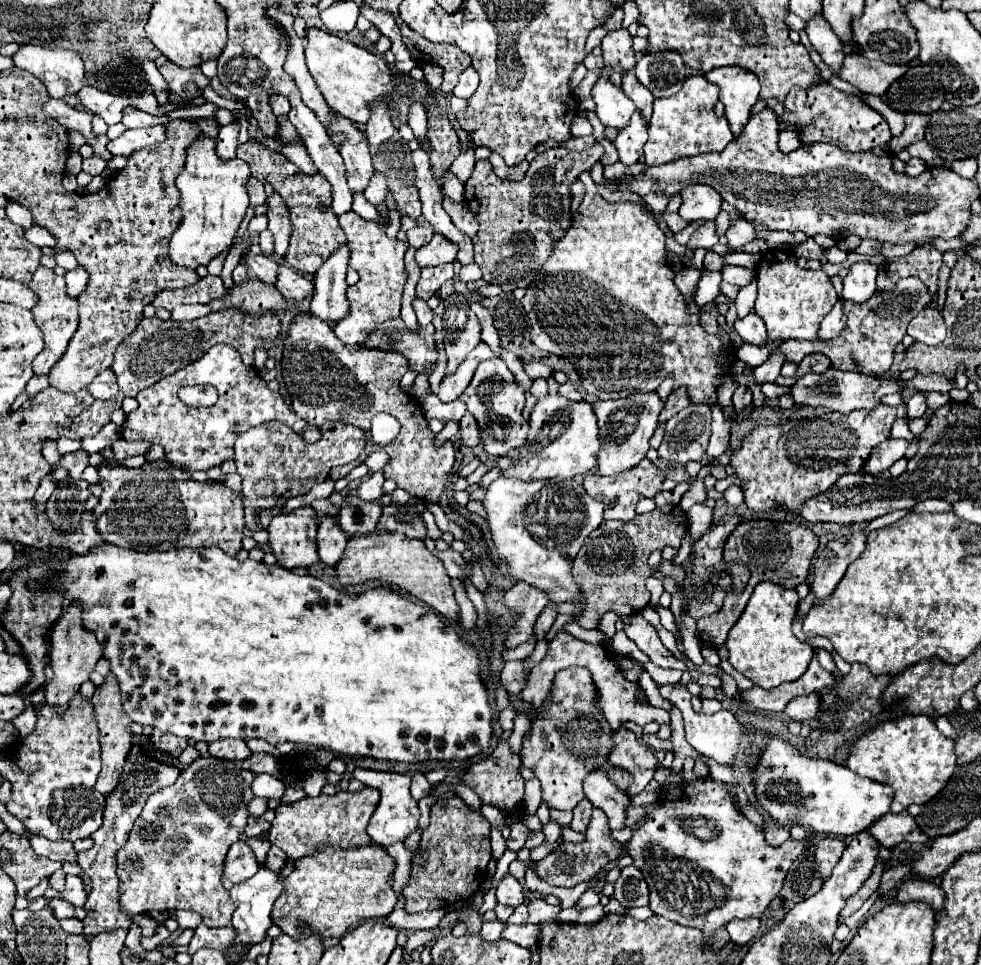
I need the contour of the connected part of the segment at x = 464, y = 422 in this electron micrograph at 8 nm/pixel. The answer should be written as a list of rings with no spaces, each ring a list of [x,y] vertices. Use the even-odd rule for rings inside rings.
[[[465,413],[463,419],[459,421],[459,427],[461,427],[461,443],[467,445],[467,447],[475,447],[479,445],[479,427],[475,425],[475,419]]]

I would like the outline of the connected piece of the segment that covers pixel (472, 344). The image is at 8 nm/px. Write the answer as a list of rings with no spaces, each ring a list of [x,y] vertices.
[[[461,293],[445,299],[445,321],[447,339],[443,339],[443,347],[447,353],[447,371],[455,373],[457,365],[481,343],[481,323]]]

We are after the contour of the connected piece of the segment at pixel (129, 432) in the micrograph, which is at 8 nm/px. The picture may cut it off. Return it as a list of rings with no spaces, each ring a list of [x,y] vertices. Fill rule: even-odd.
[[[227,345],[211,347],[199,361],[159,379],[155,385],[139,391],[135,399],[139,407],[131,411],[121,425],[121,437],[125,441],[147,441],[151,445],[161,445],[165,449],[165,461],[185,471],[207,471],[211,467],[219,467],[227,459],[233,459],[233,443],[239,433],[245,433],[247,429],[271,419],[285,423],[295,433],[303,435],[307,443],[317,443],[321,439],[319,427],[303,423],[287,407],[283,395],[279,391],[271,391],[259,373],[253,367],[247,367],[239,359],[239,353]],[[191,383],[211,383],[219,391],[219,401],[209,409],[183,405],[177,391]]]

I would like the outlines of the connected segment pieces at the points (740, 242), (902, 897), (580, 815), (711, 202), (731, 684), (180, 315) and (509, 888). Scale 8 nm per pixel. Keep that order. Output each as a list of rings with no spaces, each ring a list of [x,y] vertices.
[[[737,219],[735,225],[731,225],[727,229],[725,237],[727,237],[727,241],[729,241],[731,247],[743,247],[745,243],[749,243],[749,241],[755,239],[755,229],[753,229],[753,225],[749,221]]]
[[[907,879],[907,881],[899,883],[897,899],[899,899],[899,903],[923,901],[923,903],[931,905],[939,913],[943,909],[945,895],[943,895],[943,889],[937,887],[931,881],[925,881],[925,879]]]
[[[583,799],[579,803],[579,807],[575,807],[575,811],[573,811],[573,821],[571,821],[569,827],[577,833],[585,833],[587,825],[589,825],[589,819],[591,819],[591,809],[593,809],[593,805],[587,799]]]
[[[687,185],[681,191],[683,203],[679,207],[679,215],[687,223],[695,221],[715,221],[721,211],[721,195],[713,187],[705,185]]]
[[[721,673],[719,677],[723,679],[723,681],[721,681],[721,693],[723,693],[723,697],[727,697],[727,699],[735,697],[735,693],[737,693],[737,683],[735,683],[735,679],[733,679],[729,673]]]
[[[179,305],[171,311],[175,321],[189,321],[189,319],[197,319],[197,317],[203,317],[209,313],[211,313],[209,305]]]
[[[507,873],[499,881],[499,885],[495,889],[495,895],[497,895],[497,901],[501,905],[509,905],[509,907],[517,907],[517,905],[521,905],[525,901],[523,887],[521,887],[521,883],[511,873]]]

